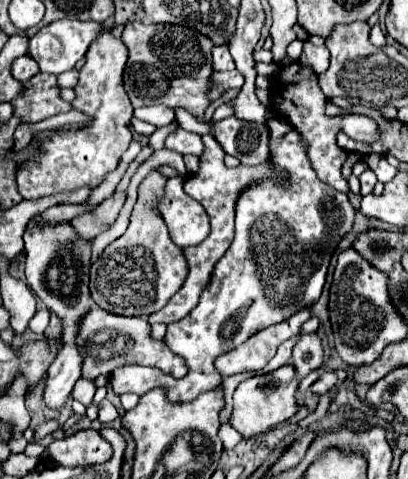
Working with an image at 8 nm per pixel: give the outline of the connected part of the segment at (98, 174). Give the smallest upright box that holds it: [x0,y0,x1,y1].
[16,23,134,199]

